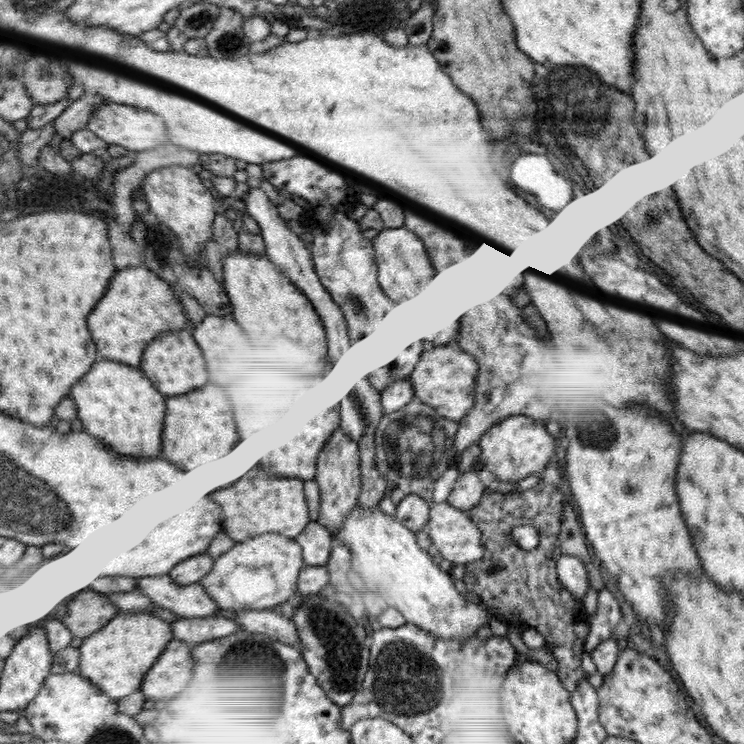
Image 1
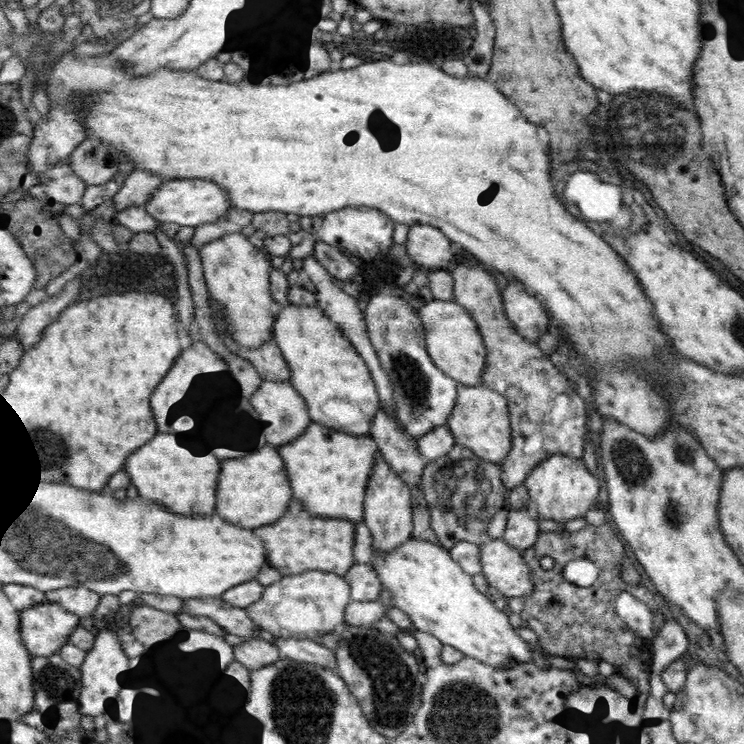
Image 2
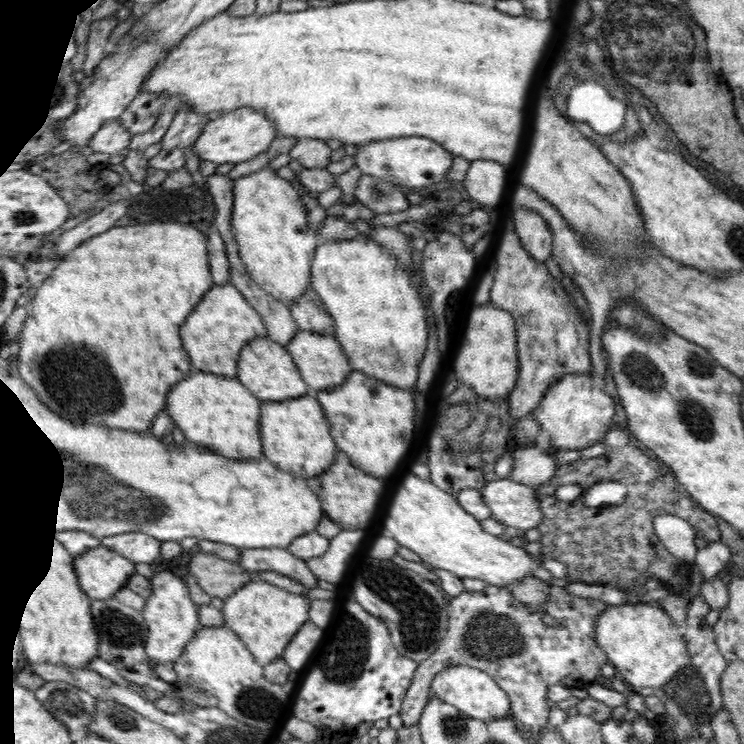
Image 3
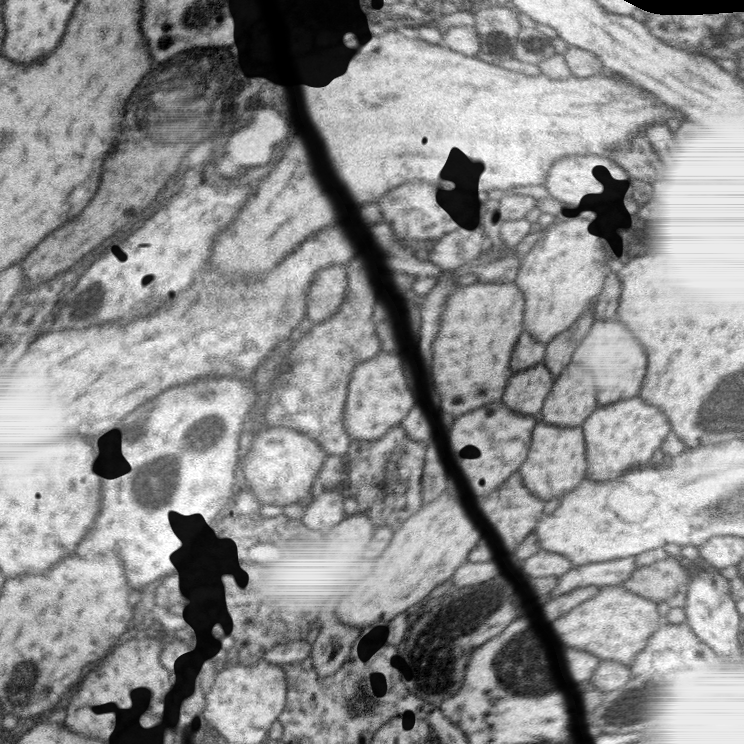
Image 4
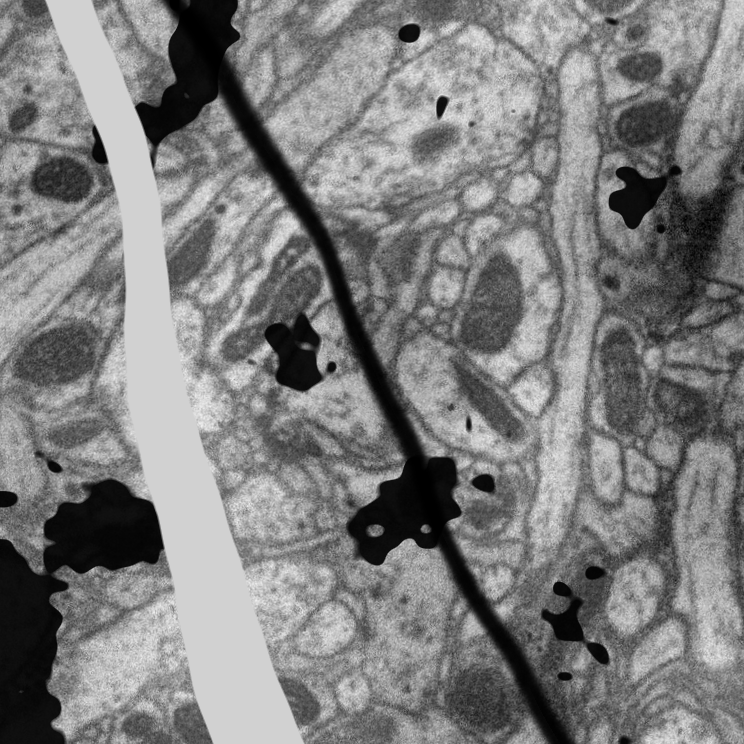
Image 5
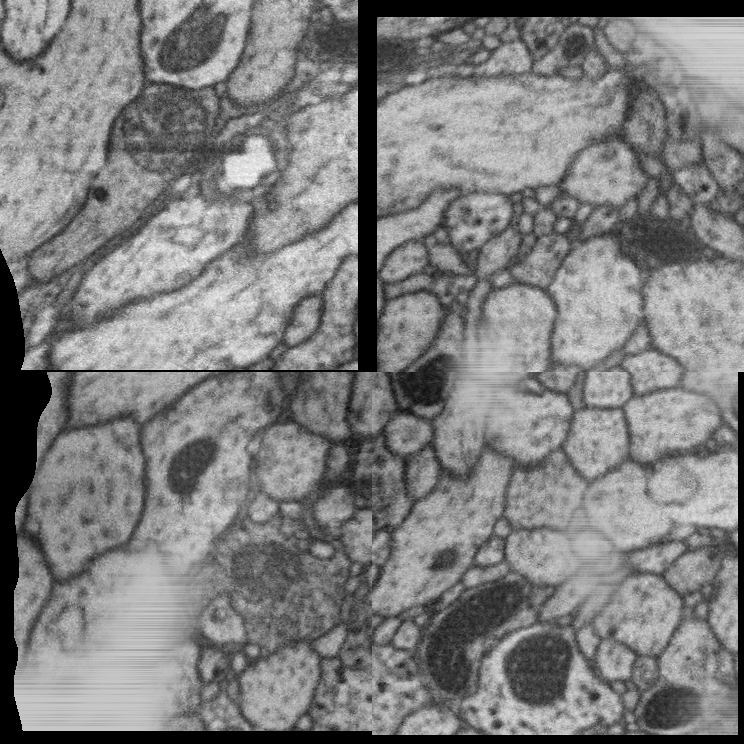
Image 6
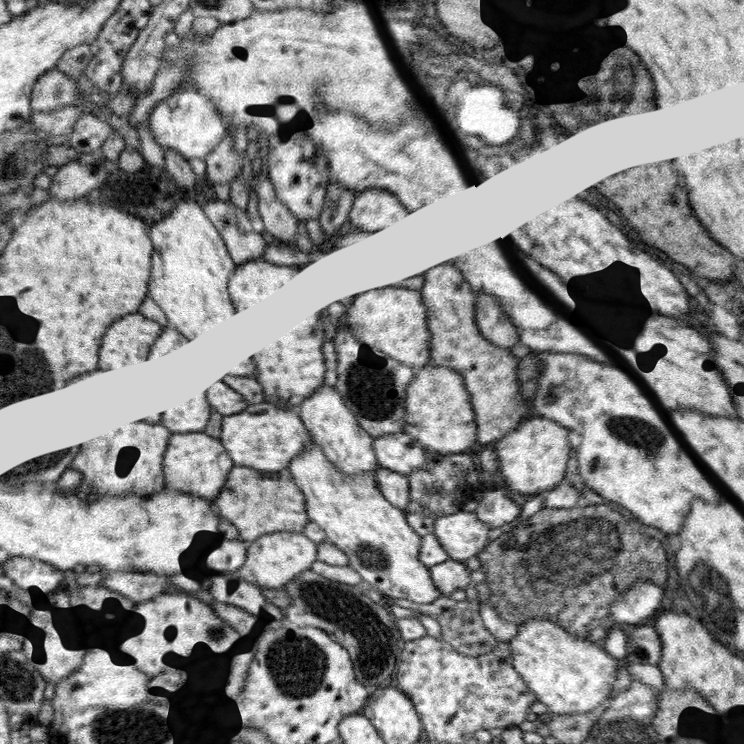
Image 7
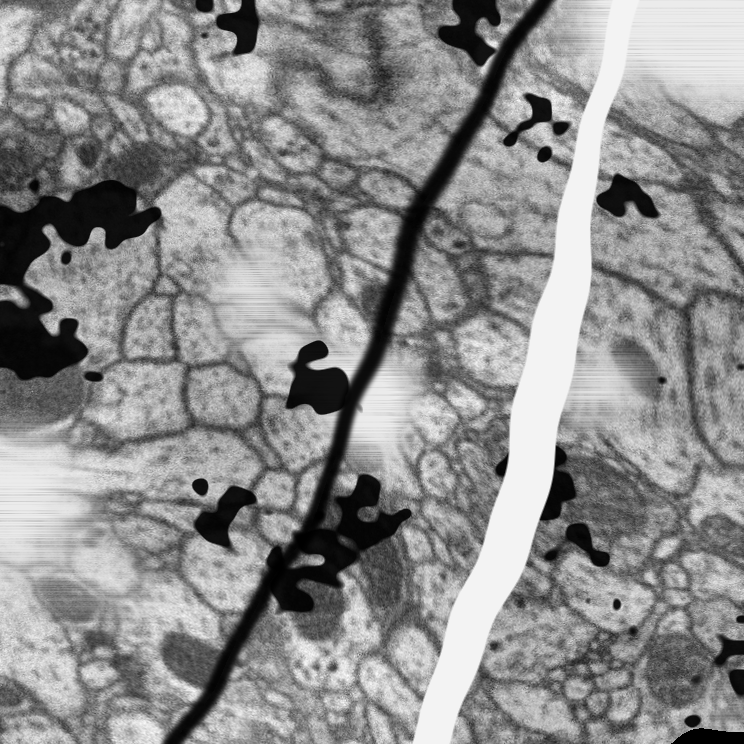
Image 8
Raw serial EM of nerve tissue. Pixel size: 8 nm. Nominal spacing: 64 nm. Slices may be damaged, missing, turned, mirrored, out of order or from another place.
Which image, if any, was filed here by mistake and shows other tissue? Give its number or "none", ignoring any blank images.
5

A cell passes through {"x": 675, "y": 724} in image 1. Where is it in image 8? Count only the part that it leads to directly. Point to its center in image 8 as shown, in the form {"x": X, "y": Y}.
{"x": 716, "y": 578}

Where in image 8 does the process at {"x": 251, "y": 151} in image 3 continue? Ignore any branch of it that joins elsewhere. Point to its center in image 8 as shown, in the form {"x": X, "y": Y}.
{"x": 181, "y": 109}

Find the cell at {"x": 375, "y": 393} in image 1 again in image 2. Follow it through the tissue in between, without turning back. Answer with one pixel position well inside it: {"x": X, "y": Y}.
{"x": 341, "y": 307}

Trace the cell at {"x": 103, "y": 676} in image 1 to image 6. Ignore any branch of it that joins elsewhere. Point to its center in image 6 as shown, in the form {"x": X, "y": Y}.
{"x": 641, "y": 613}

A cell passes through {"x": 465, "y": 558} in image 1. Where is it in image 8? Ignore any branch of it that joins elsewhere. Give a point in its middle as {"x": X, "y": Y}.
{"x": 433, "y": 415}

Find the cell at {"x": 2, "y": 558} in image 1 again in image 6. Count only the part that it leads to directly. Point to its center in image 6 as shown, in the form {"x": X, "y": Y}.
{"x": 732, "y": 611}

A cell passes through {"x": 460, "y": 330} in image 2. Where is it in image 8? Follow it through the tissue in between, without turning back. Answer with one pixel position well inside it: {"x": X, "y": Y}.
{"x": 379, "y": 236}

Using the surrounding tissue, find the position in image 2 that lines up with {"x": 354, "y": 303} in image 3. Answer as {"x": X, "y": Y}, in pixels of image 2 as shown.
{"x": 310, "y": 357}

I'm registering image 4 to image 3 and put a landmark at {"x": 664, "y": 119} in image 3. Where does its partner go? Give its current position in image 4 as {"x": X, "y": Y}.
{"x": 171, "y": 177}

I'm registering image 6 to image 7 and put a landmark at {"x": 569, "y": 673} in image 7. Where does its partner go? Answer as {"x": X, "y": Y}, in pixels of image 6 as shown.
{"x": 276, "y": 689}

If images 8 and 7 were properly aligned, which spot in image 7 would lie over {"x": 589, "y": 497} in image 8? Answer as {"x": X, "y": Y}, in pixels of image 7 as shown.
{"x": 568, "y": 553}

